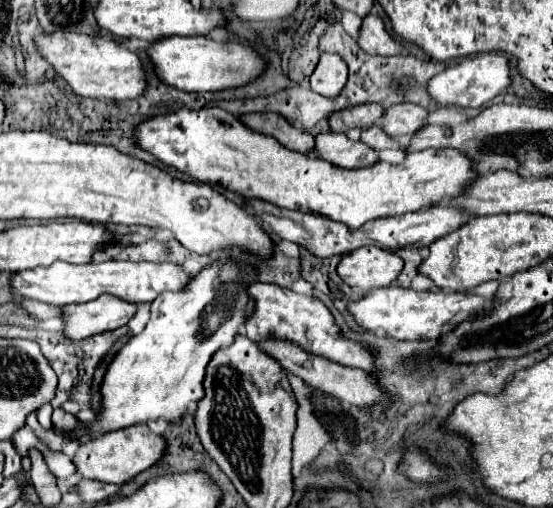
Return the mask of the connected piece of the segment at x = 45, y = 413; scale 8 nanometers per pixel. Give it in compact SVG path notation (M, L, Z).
M43 404L43 406L39 406L39 410L37 410L37 420L39 420L39 424L41 424L45 430L51 430L51 428L53 428L53 426L51 426L51 412L53 412L51 404Z

